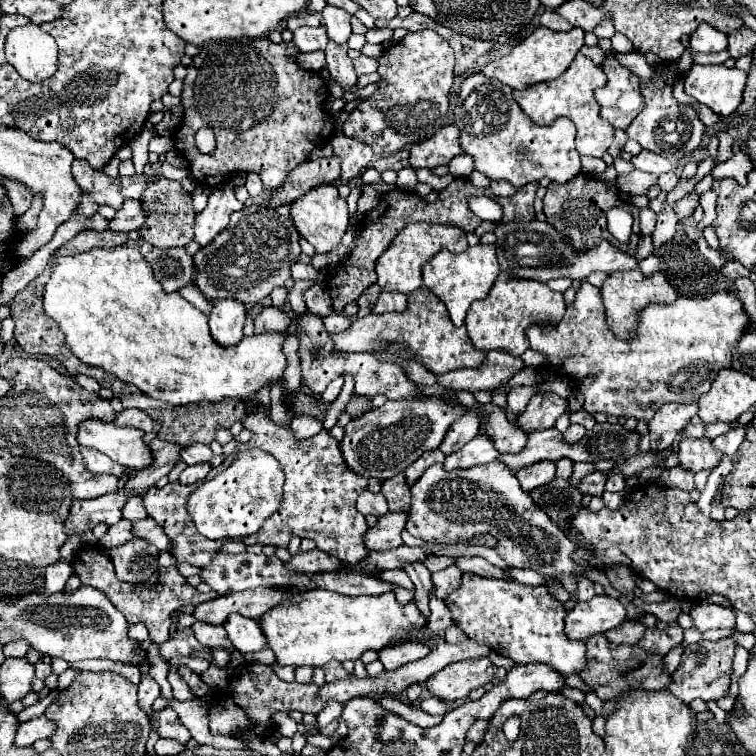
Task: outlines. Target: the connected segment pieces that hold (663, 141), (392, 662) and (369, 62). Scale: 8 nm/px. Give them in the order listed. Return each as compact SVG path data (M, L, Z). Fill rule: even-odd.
M662 63L656 69L654 81L650 85L642 85L642 95L646 99L646 107L642 109L642 113L632 121L632 125L626 129L630 139L636 139L644 149L666 155L666 157L676 157L676 155L686 155L692 153L700 141L702 141L702 133L704 133L704 123L698 119L698 113L690 107L690 105L682 105L672 97L672 85L674 81L684 75L680 73L674 63Z
M408 641L402 645L390 645L390 647L382 649L382 653L378 653L378 659L382 661L386 671L392 671L392 669L398 669L406 663L422 659L428 653L430 653L430 649L426 645L416 643L416 641Z
M360 55L354 59L354 69L358 75L368 75L368 73L374 73L376 71L376 59L374 57L366 57L366 55Z

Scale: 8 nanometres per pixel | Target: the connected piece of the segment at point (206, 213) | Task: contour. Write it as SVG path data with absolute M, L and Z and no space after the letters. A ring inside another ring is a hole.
M218 185L212 189L208 197L208 205L202 213L194 219L194 241L200 247L206 247L214 241L214 237L228 225L230 215L234 211L240 211L244 203L240 203L234 197L234 191L230 185Z

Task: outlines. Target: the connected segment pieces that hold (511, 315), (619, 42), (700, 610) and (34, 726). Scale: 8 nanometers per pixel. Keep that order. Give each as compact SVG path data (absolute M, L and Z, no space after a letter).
M500 273L486 299L478 299L470 305L466 315L466 329L476 349L492 351L504 349L510 355L522 355L530 343L526 329L530 325L558 325L564 317L566 305L562 293L552 291L546 283L530 279L514 279L508 273Z
M616 32L611 37L611 42L612 48L618 53L626 54L633 52L632 42L619 32Z
M698 601L692 605L690 615L694 617L696 629L698 631L708 631L708 629L722 629L722 627L734 627L736 619L736 607L734 605L712 605L708 601Z
M44 715L30 719L18 725L18 733L14 739L16 747L30 747L38 739L48 739L54 733L54 723L48 721Z

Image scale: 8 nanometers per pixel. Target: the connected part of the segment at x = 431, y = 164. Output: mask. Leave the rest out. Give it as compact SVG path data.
M454 125L442 127L430 139L410 147L410 165L426 167L426 169L448 165L456 155L462 153L458 137L460 137L460 131Z

